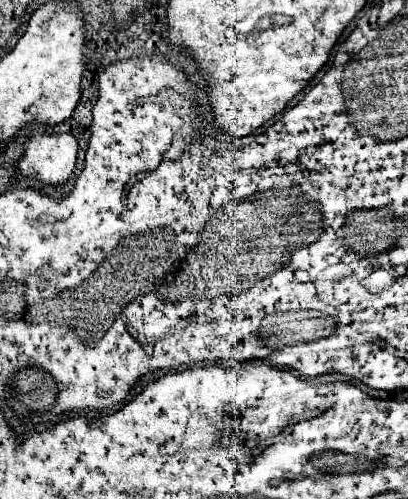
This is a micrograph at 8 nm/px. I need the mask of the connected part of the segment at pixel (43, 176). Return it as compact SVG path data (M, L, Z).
M33 133L25 141L19 169L43 183L65 183L75 169L77 149L77 139L71 133Z

